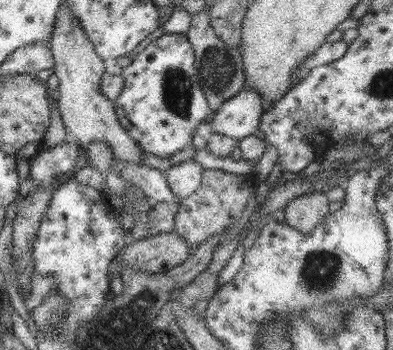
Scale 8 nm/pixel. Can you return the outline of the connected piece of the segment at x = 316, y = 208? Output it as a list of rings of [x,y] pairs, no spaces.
[[[326,191],[298,196],[282,210],[286,216],[285,222],[292,229],[311,235],[314,228],[328,216],[329,204]]]

